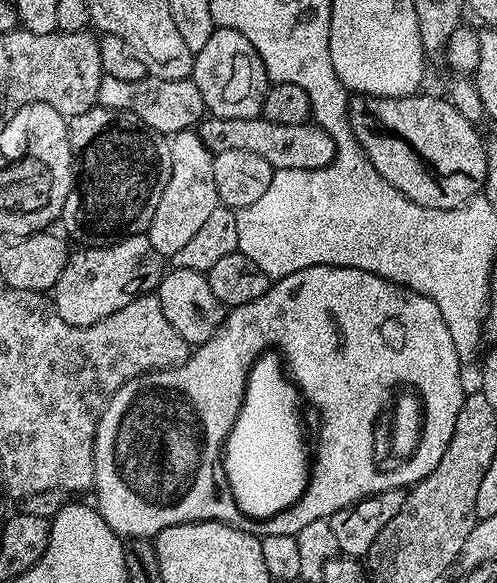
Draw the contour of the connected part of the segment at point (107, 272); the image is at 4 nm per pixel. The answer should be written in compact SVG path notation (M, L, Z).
M144 233L130 235L107 245L88 245L76 250L69 254L66 269L62 269L62 277L58 277L54 288L56 312L58 317L62 317L62 321L66 321L66 325L89 327L110 317L110 313L118 313L118 309L130 305L130 301L134 301L139 295L153 294L166 274L165 256L159 255Z

